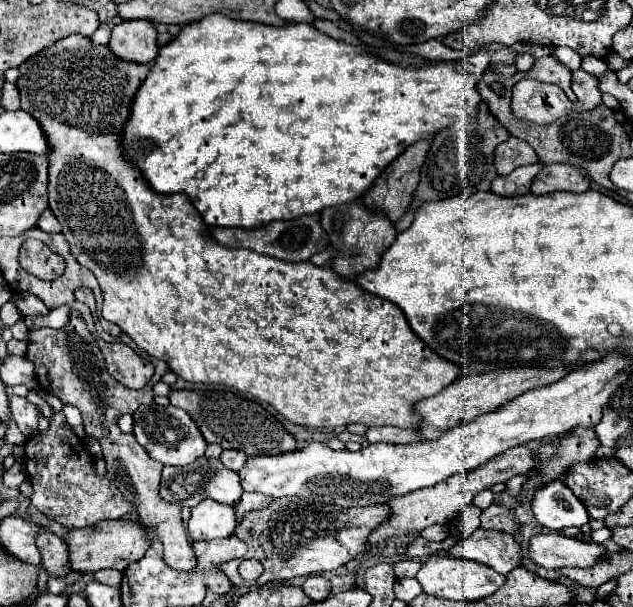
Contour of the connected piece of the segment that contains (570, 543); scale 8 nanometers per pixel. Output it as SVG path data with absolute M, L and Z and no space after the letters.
M557 532L535 534L529 540L527 556L543 568L587 568L593 566L605 548L593 542L583 542L579 538L565 538Z

